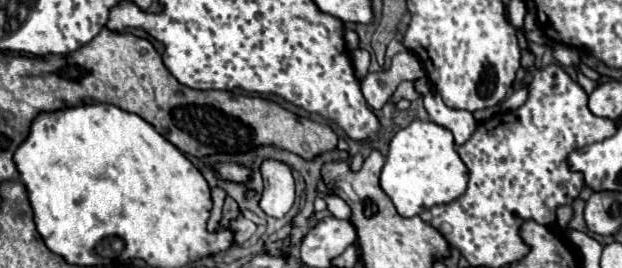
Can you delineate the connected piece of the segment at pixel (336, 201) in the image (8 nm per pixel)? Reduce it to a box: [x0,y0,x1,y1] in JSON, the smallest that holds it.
[317,192,351,220]

